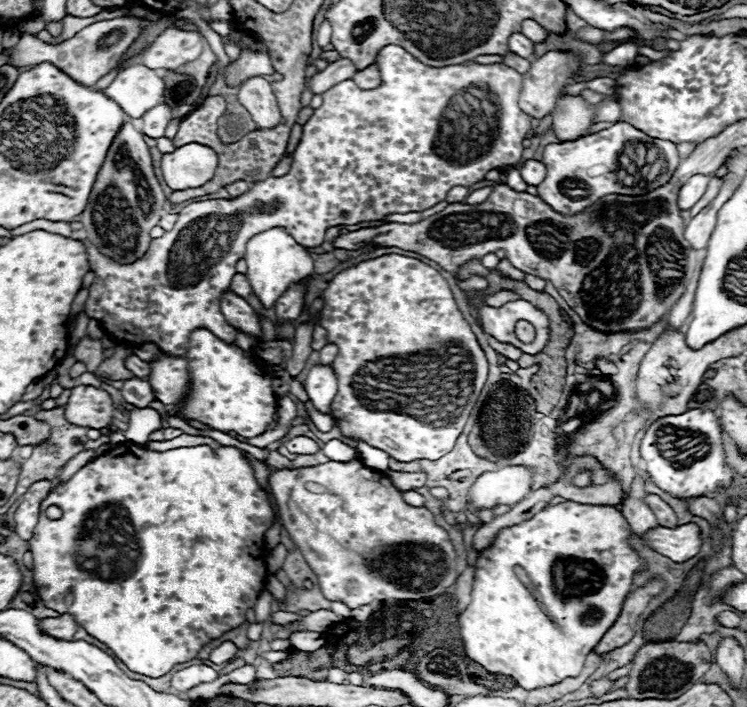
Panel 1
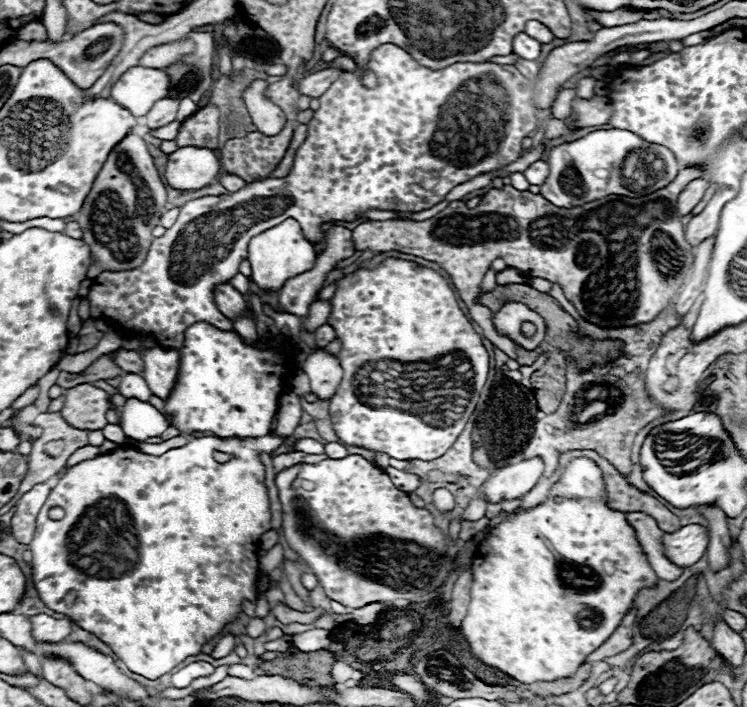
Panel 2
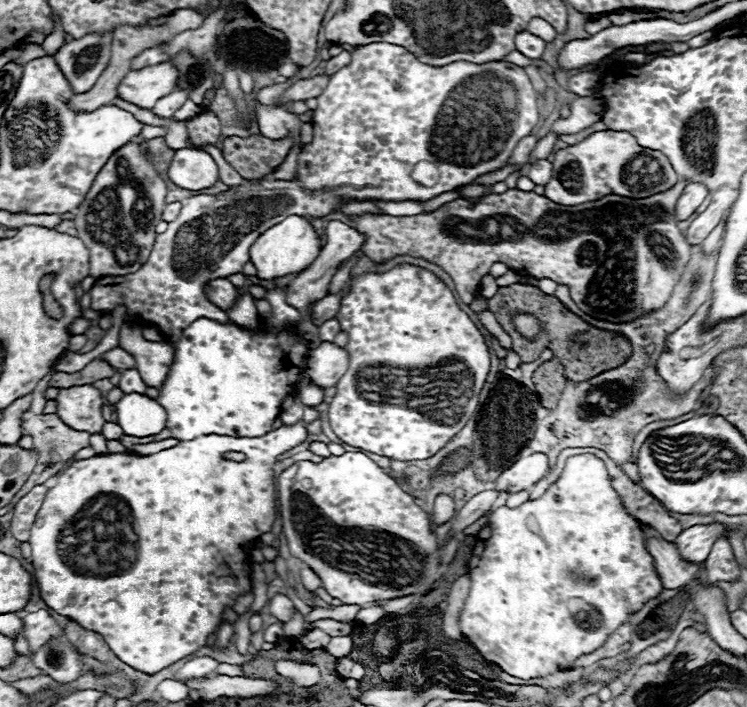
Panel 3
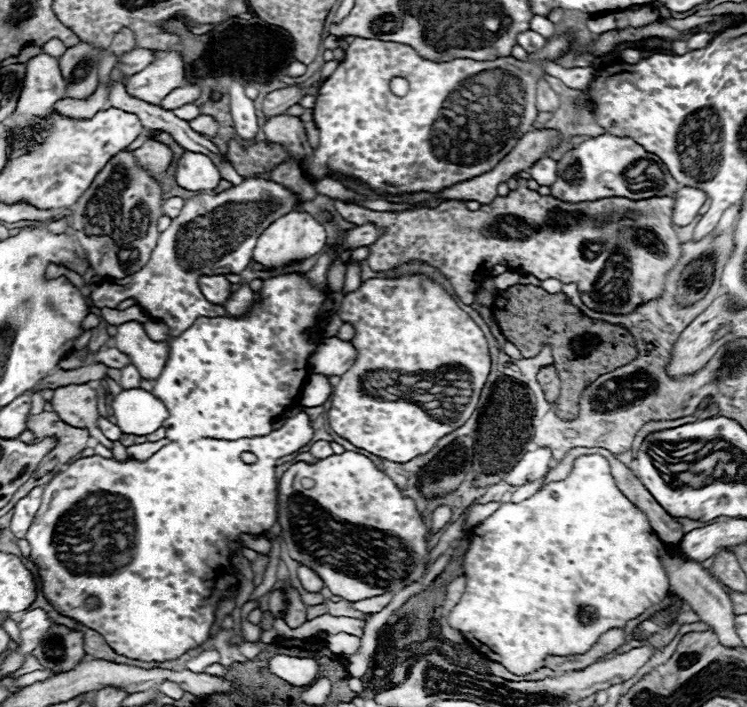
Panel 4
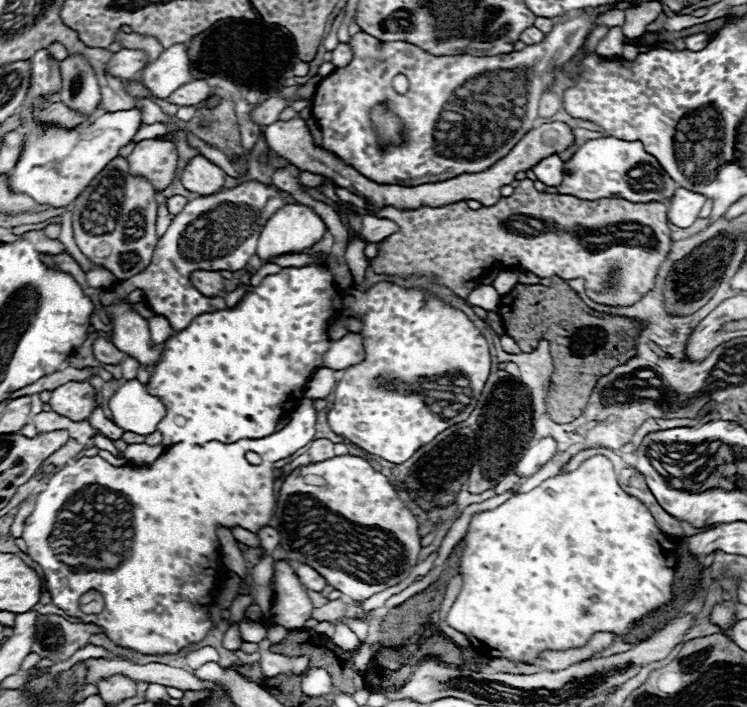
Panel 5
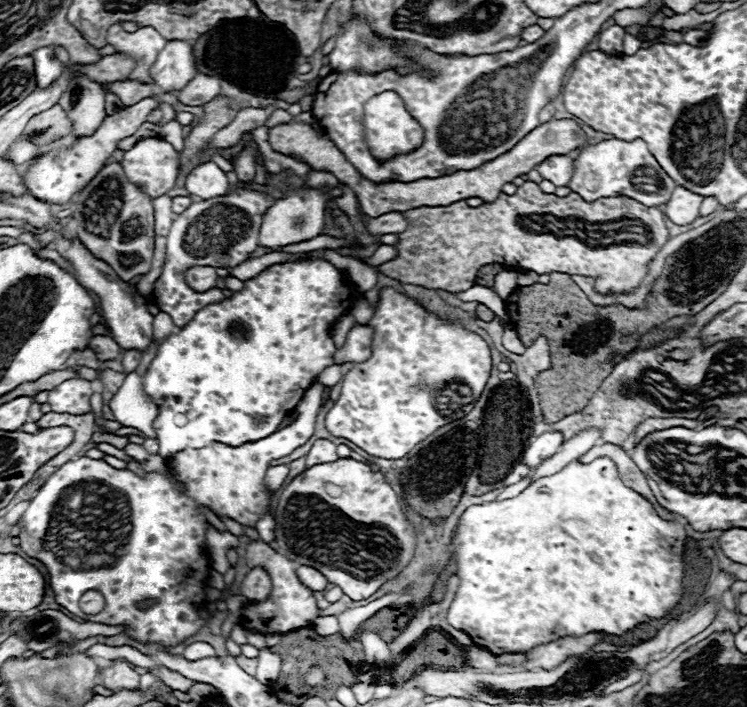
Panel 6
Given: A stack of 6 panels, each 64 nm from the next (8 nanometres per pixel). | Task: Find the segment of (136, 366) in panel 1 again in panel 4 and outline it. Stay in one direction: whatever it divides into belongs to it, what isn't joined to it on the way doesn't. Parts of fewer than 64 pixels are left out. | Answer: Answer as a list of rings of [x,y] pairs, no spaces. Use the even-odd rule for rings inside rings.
[[[102,348],[102,350],[92,354],[92,360],[94,362],[102,362],[102,364],[106,364],[110,368],[124,368],[126,364],[132,364],[130,356],[120,352],[118,348]]]

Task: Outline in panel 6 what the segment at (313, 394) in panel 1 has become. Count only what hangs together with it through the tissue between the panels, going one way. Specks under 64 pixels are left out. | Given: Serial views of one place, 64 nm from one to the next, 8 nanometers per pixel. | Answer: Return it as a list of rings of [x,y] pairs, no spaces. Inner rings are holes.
[[[354,326],[346,336],[346,344],[334,352],[332,360],[334,364],[364,362],[370,358],[370,346],[372,346],[372,328]]]

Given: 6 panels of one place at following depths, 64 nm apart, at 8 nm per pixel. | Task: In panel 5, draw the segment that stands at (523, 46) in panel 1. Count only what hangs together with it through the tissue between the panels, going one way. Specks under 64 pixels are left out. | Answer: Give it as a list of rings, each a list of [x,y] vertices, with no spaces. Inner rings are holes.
[[[526,28],[526,32],[522,32],[520,36],[520,42],[524,42],[526,46],[532,46],[532,44],[538,44],[544,40],[544,34],[538,30],[538,28]]]

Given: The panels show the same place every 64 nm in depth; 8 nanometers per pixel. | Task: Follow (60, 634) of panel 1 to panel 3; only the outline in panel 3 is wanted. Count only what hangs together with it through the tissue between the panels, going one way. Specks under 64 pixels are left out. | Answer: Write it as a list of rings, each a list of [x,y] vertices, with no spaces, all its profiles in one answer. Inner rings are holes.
[[[46,610],[26,614],[22,620],[24,620],[24,638],[28,640],[28,646],[32,650],[40,648],[42,644],[50,642],[56,636],[62,636],[64,632]]]

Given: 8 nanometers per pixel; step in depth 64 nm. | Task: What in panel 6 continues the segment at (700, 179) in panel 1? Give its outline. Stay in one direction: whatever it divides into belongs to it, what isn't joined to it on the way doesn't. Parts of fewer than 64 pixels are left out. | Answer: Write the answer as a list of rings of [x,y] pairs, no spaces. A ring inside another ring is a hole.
[[[682,186],[674,188],[672,192],[672,198],[666,202],[664,206],[664,214],[678,226],[684,226],[684,224],[690,224],[698,218],[698,210],[700,210],[700,204],[702,204],[702,196],[700,194],[694,194]]]

